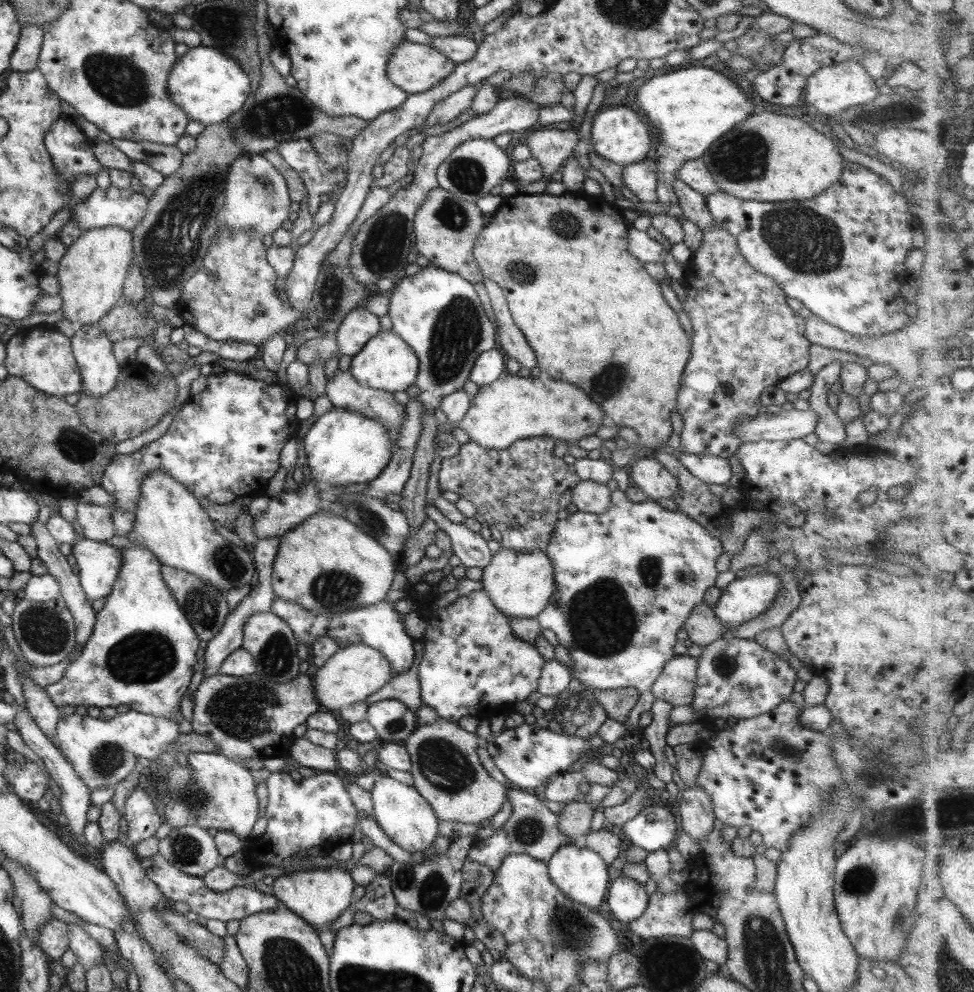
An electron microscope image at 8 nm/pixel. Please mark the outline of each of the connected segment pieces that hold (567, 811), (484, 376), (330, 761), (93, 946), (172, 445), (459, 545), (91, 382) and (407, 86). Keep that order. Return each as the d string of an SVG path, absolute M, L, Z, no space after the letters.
M567 802L557 815L557 828L569 838L567 842L572 844L577 836L585 836L589 832L592 814L593 809L587 802Z
M500 349L481 352L475 359L468 379L478 387L487 386L505 373L505 355Z
M303 737L294 738L288 749L288 759L296 760L300 766L311 768L315 772L338 772L333 752L322 746L307 742Z
M69 923L69 950L85 971L95 963L104 965L102 946L95 939L89 937L79 925L71 923Z
M225 369L222 373L216 375L207 375L206 383L207 386L205 386L205 390L194 395L190 395L187 398L187 400L182 404L181 408L173 415L173 419L169 427L161 437L143 445L140 449L131 452L130 454L113 454L109 464L105 466L103 476L98 484L98 486L103 488L103 490L105 490L105 492L107 492L113 498L113 503L109 506L110 510L120 508L131 511L135 514L135 507L137 507L141 481L145 479L145 475L147 475L147 473L157 469L167 473L169 477L175 479L179 485L184 486L189 493L193 493L193 497L197 499L197 502L199 502L199 497L207 497L207 499L209 499L209 501L212 503L224 505L237 499L239 496L247 494L247 492L254 488L259 487L265 489L269 478L271 478L271 476L278 471L277 466L280 466L279 452L281 450L281 446L283 446L283 444L285 444L289 438L295 438L295 434L300 422L300 420L295 417L295 404L297 404L297 399L299 396L296 394L296 392L293 392L284 384L275 381L272 376L267 376L263 373L244 375L241 372Z
M425 504L426 518L433 520L439 529L445 531L451 542L453 554L460 560L460 565L466 568L485 568L491 562L492 554L487 549L479 533L469 530L464 525L453 524L447 520L433 504Z
M92 325L76 330L70 345L79 370L80 392L91 396L109 393L121 368L113 356L113 342Z
M403 40L389 54L385 75L407 94L419 94L439 84L455 68L439 49Z

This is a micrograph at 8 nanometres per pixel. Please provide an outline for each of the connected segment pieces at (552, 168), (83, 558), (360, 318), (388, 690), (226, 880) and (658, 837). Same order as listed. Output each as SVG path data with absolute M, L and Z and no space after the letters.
M540 127L526 135L525 145L531 157L539 162L542 176L550 176L549 181L561 181L559 172L567 158L574 155L578 134L573 130L547 130Z
M81 537L72 544L70 554L76 560L78 582L85 597L89 601L106 598L121 568L121 550Z
M359 304L350 310L336 330L337 352L343 356L353 356L380 331L378 316L371 314Z
M416 664L403 674L394 676L373 694L364 698L368 705L385 699L402 702L413 714L421 706L420 688L417 680Z
M219 864L216 868L206 872L201 880L207 888L215 890L215 892L221 892L233 887L249 887L257 882L259 883L267 872L268 870L264 867L257 867L257 870L251 872L250 876L242 877L233 872L228 872L222 864Z
M653 801L621 825L621 836L647 853L667 849L678 831L675 812L667 805L658 806Z

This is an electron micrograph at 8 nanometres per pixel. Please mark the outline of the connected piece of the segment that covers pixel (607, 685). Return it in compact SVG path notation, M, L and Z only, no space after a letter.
M615 489L610 492L609 508L601 514L589 514L581 511L571 513L565 519L557 519L554 524L553 532L549 537L547 546L545 547L545 555L551 566L553 567L554 592L551 596L548 606L541 610L535 618L541 630L550 630L557 637L557 642L563 646L569 653L572 661L571 669L575 670L573 678L579 682L580 687L593 688L593 690L615 690L615 688L635 688L638 698L634 704L633 710L627 714L627 720L622 724L624 732L628 733L638 727L640 715L648 712L654 703L655 696L651 692L651 685L655 679L661 674L666 663L674 656L672 646L677 643L675 634L677 630L684 626L685 620L689 612L693 610L699 602L703 601L705 590L714 587L717 577L717 569L715 569L715 560L722 553L721 543L717 537L713 535L699 523L693 521L679 511L670 511L657 505L652 499L643 502L631 502L625 497L624 492Z

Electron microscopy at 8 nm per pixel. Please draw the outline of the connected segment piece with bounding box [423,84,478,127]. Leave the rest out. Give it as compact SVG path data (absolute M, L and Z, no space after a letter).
M478 84L465 86L452 92L446 98L439 100L434 104L429 115L423 122L425 127L434 127L443 125L445 122L452 121L461 113L464 113L471 107L472 99L477 92Z

